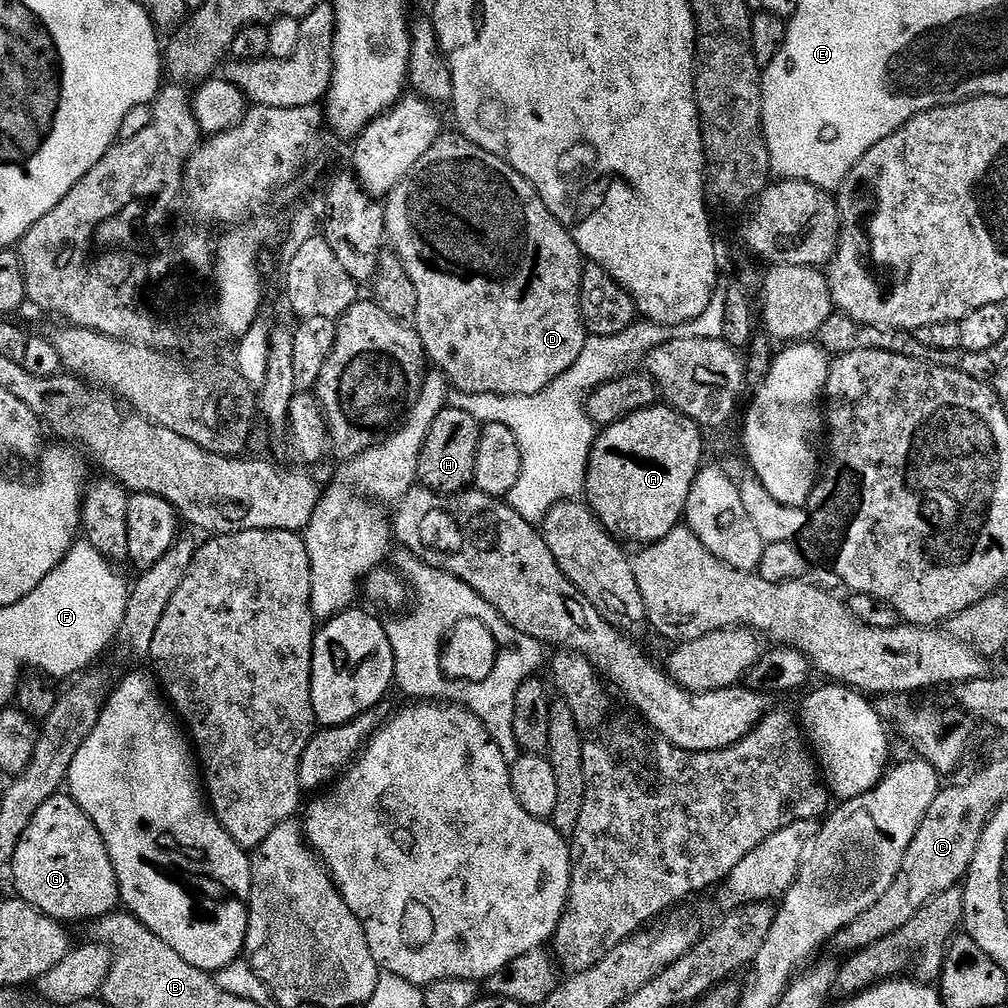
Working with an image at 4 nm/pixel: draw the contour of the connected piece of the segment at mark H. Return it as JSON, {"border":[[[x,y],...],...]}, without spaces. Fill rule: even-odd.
{"border":[[[444,408],[431,427],[420,456],[419,477],[423,485],[442,493],[457,493],[469,489],[476,478],[481,440],[484,440],[484,430],[479,420],[461,408]]]}

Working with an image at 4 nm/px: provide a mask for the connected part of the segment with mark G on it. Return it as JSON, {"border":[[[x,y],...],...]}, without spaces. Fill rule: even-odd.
{"border":[[[57,794],[42,802],[34,814],[30,826],[18,842],[10,871],[16,879],[17,897],[36,905],[40,911],[53,920],[88,920],[91,916],[103,918],[115,911],[121,903],[120,879],[116,876],[116,867],[112,865],[112,855],[108,853],[108,842],[103,831],[96,829],[97,821],[87,816],[73,800],[71,795]]]}

